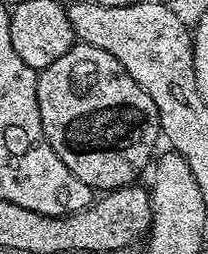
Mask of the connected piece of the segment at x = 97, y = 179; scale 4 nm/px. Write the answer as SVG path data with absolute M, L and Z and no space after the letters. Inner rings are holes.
M74 43L67 55L55 59L51 67L38 72L37 106L47 143L51 143L55 155L63 159L71 175L83 179L90 189L108 191L134 184L137 176L145 168L150 168L155 157L153 148L161 137L159 111L155 107L155 99L151 99L151 95L147 95L131 75L127 75L123 63L119 63L115 55L107 55L107 51L94 45Z

